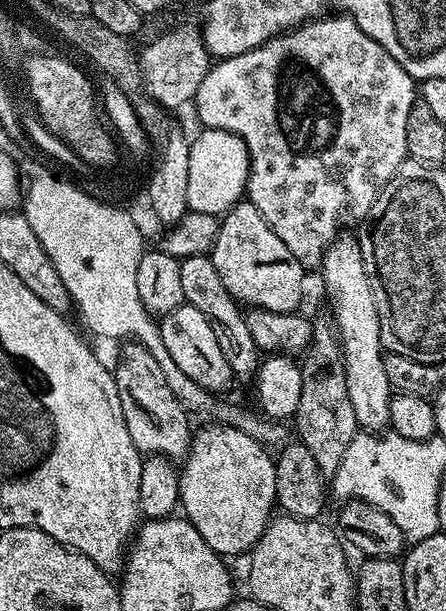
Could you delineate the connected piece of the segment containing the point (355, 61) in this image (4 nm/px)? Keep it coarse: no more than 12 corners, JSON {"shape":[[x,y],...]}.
{"shape":[[321,16],[198,84],[306,268],[408,158],[418,86]]}

